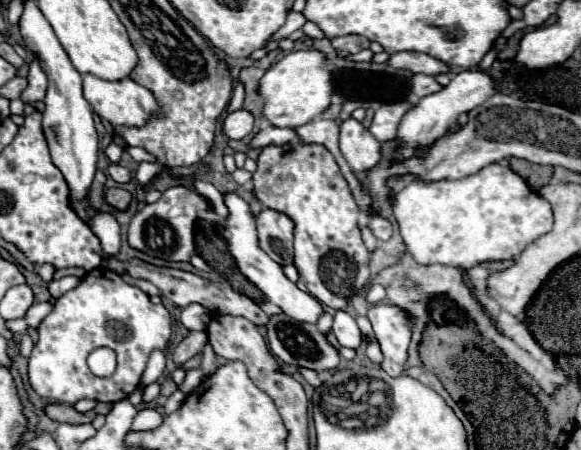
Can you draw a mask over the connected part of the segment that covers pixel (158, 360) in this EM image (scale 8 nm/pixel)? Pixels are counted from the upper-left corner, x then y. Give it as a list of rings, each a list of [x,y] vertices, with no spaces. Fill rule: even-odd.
[[[154,350],[150,354],[150,360],[148,360],[148,366],[144,370],[144,376],[142,376],[142,386],[148,386],[152,382],[156,382],[162,372],[164,372],[164,366],[166,366],[166,356],[162,350]]]

